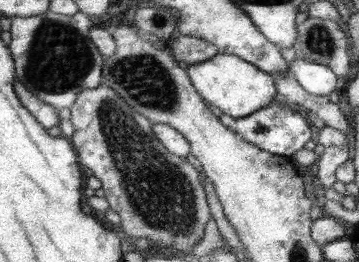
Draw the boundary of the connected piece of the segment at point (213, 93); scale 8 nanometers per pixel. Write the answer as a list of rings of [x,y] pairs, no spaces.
[[[219,54],[211,60],[191,64],[187,68],[187,74],[189,74],[195,90],[203,96],[203,100],[209,106],[219,108],[223,114],[227,114],[235,120],[249,118],[255,112],[269,108],[269,104],[273,104],[273,100],[279,96],[273,76],[269,76],[265,70],[259,70],[257,66],[241,60],[239,56]]]

